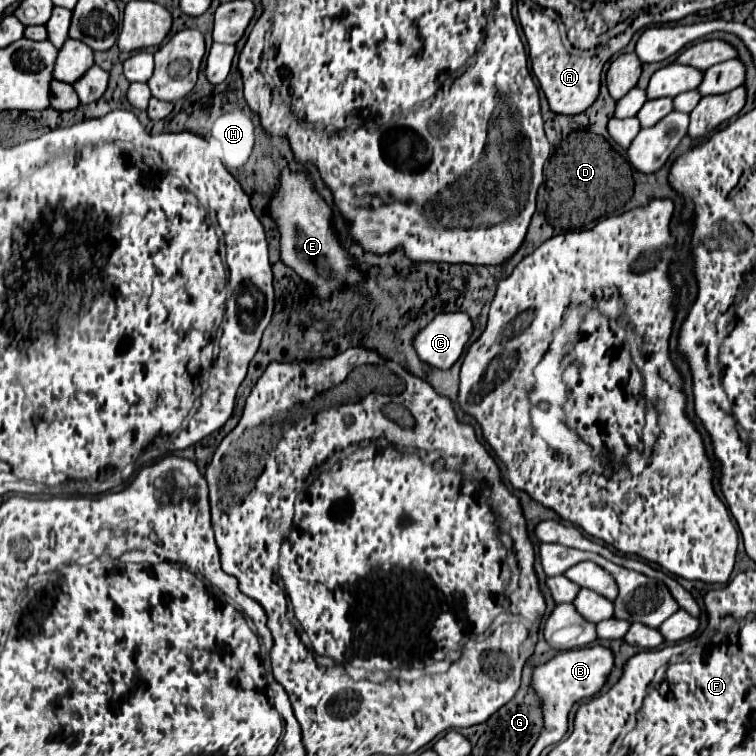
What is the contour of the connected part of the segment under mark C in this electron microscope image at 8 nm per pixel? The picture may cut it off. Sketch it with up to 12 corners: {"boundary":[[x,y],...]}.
{"boundary":[[440,312],[412,346],[418,358],[448,370],[472,334],[464,312]]}

